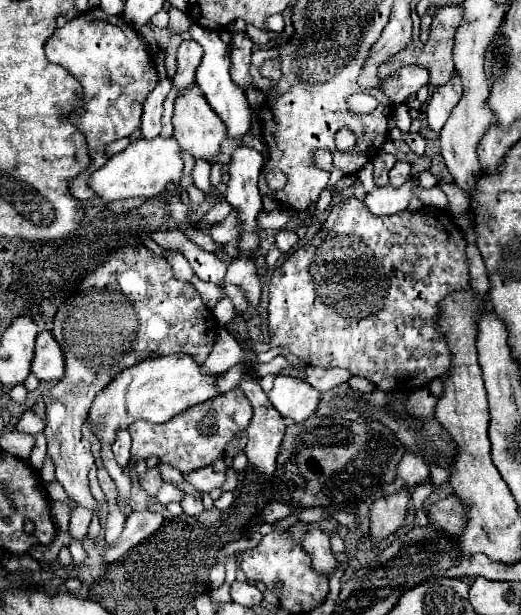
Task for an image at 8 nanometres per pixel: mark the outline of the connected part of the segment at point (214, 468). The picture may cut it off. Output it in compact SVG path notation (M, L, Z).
M215 461L213 465L209 467L203 467L203 469L195 469L187 475L183 475L195 489L199 489L201 493L211 493L213 489L221 487L225 483L225 471L227 471L227 465L223 461Z

